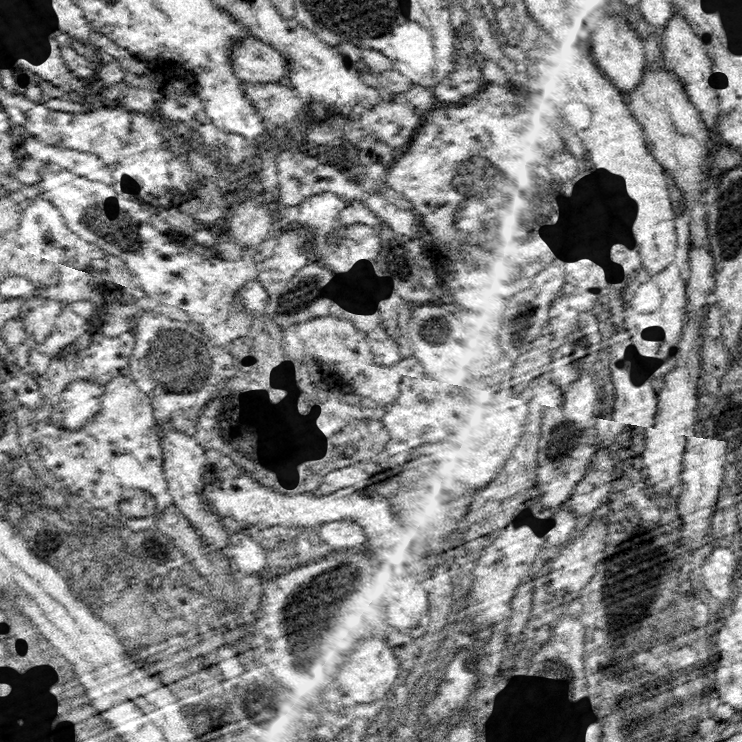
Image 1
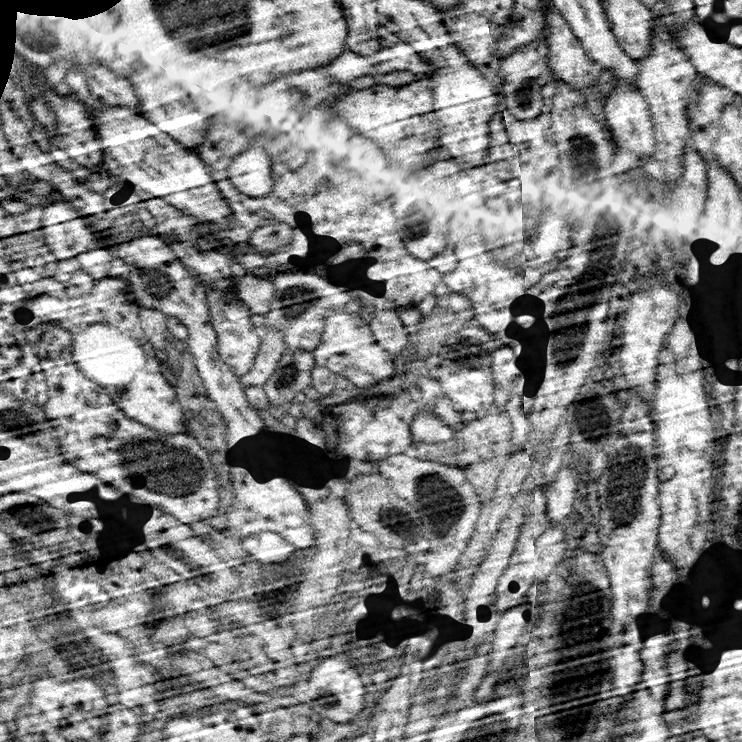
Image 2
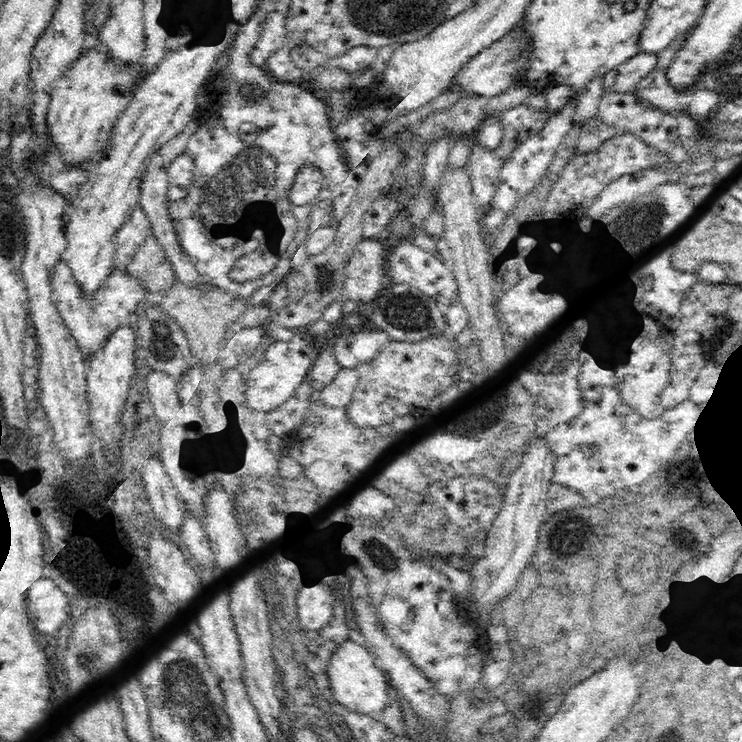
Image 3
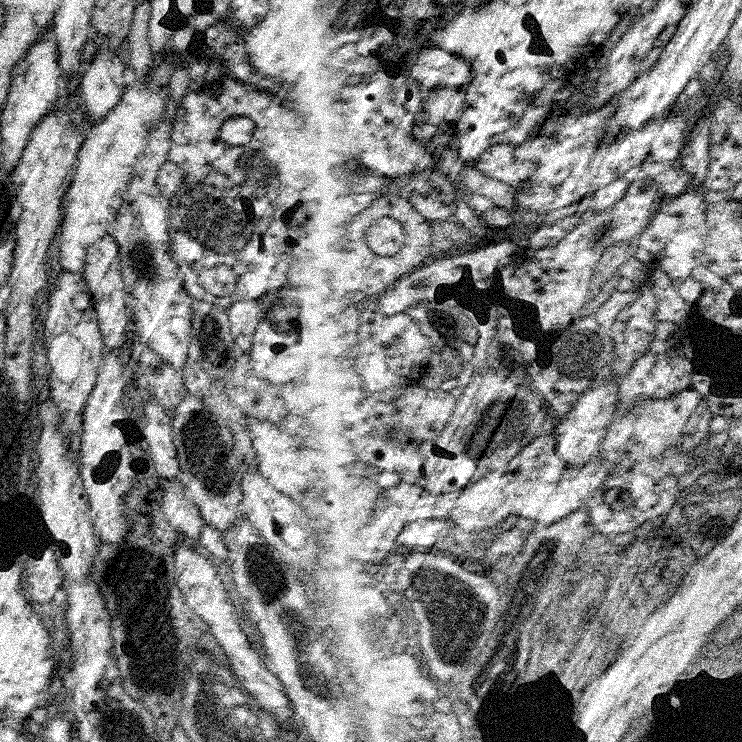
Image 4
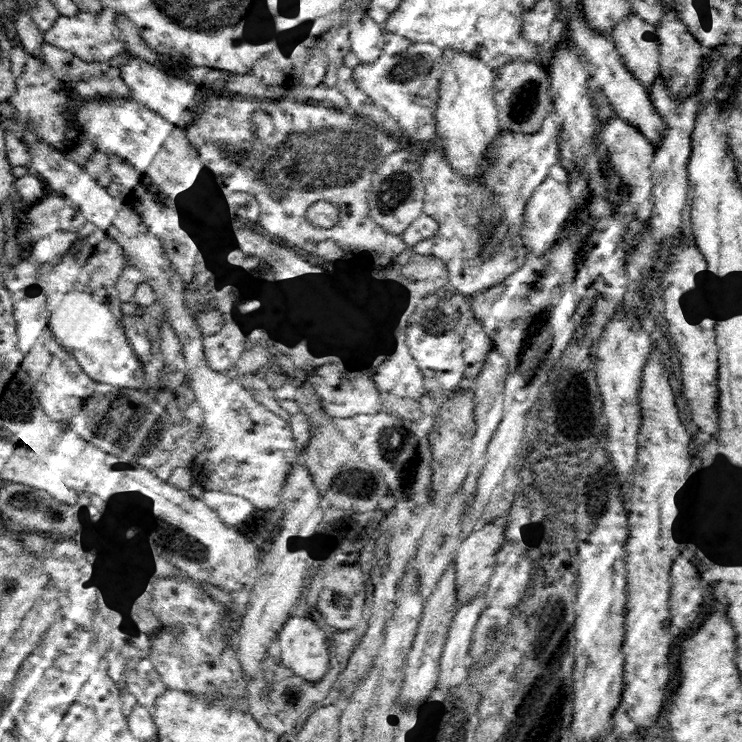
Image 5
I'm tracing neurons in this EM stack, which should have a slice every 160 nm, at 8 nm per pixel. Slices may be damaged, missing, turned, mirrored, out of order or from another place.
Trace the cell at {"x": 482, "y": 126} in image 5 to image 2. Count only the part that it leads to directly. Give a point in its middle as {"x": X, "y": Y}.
{"x": 464, "y": 101}

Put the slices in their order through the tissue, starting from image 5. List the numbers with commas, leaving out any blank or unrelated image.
5, 2, 4, 1, 3

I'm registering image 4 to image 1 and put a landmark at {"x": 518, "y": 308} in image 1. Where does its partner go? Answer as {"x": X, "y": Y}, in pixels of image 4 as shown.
{"x": 209, "y": 313}

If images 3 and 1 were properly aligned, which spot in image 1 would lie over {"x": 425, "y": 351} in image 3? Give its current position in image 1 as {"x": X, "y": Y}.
{"x": 301, "y": 323}

